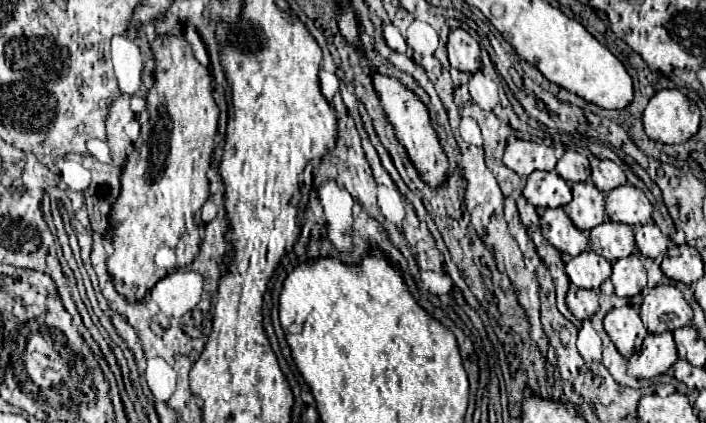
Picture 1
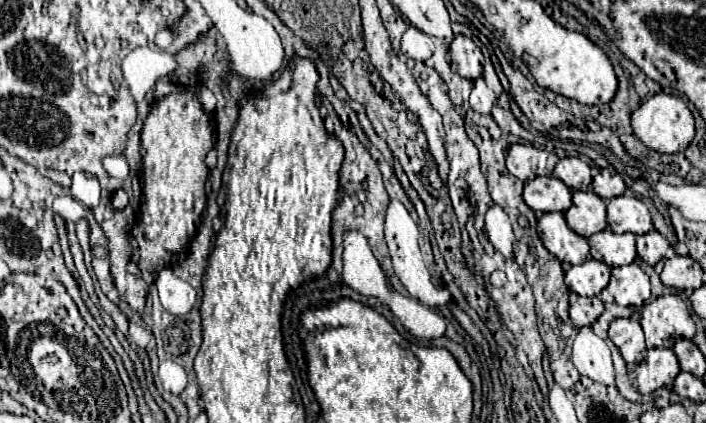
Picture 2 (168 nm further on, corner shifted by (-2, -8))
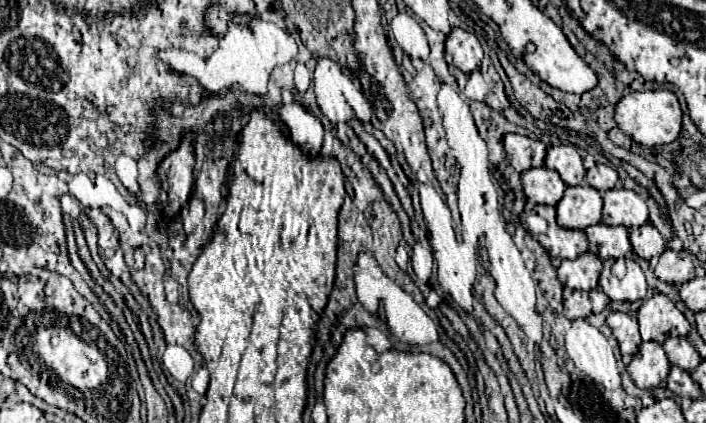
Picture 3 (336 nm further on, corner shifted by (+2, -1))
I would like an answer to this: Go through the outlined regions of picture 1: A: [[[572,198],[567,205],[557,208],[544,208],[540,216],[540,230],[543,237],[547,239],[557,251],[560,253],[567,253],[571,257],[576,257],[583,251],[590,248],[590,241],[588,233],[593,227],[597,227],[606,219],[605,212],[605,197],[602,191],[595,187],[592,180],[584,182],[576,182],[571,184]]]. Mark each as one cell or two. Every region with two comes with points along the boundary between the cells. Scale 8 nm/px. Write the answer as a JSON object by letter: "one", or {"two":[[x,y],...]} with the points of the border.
{"A":{"two":[[562,208],[568,218],[578,228],[587,233]]}}

